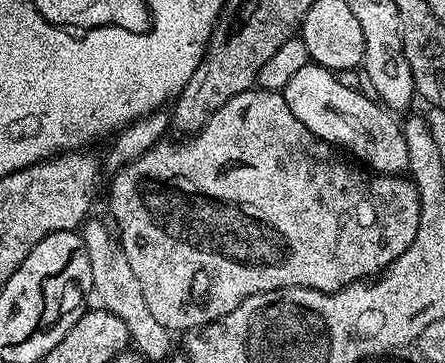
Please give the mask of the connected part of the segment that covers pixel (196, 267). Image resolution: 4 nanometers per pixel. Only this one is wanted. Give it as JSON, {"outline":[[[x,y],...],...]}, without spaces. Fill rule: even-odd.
{"outline":[[[255,87],[249,92],[236,94],[236,98],[224,102],[224,106],[220,106],[220,110],[208,118],[199,132],[183,140],[186,140],[183,144],[154,144],[143,156],[113,173],[111,180],[114,181],[110,184],[110,216],[114,219],[113,227],[124,258],[128,258],[132,274],[136,274],[136,279],[140,281],[140,290],[144,294],[144,302],[148,302],[148,310],[152,310],[156,322],[160,322],[160,326],[172,334],[185,334],[201,328],[203,324],[211,324],[224,314],[236,310],[244,298],[257,292],[277,288],[311,288],[321,292],[335,292],[350,284],[377,277],[392,262],[396,262],[396,258],[400,258],[400,254],[412,246],[412,238],[416,238],[416,226],[420,226],[420,194],[413,180],[402,174],[378,174],[370,184],[371,177],[361,167],[349,168],[331,145],[312,134],[312,130],[308,130],[308,126],[304,126],[304,122],[300,122],[292,110],[288,110],[288,102],[281,92],[268,92],[265,88]]]}

